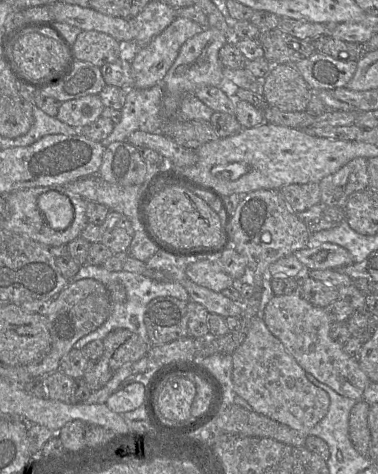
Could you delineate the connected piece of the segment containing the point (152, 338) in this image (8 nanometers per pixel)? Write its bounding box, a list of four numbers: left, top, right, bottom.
[144,296,188,346]

